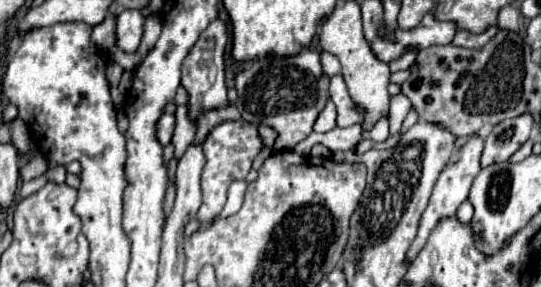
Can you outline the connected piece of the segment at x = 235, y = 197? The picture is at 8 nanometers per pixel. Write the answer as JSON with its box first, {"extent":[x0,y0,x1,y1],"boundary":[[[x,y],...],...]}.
{"extent":[220,179,248,217],"boundary":[[[242,179],[242,181],[234,181],[228,189],[228,201],[220,213],[220,217],[228,217],[232,213],[236,213],[240,207],[242,207],[242,201],[244,201],[244,193],[248,189],[248,181]]]}

